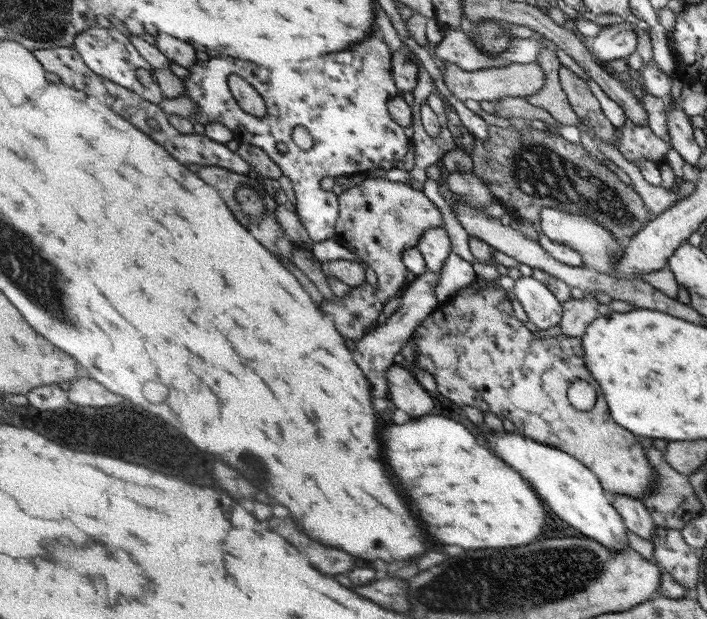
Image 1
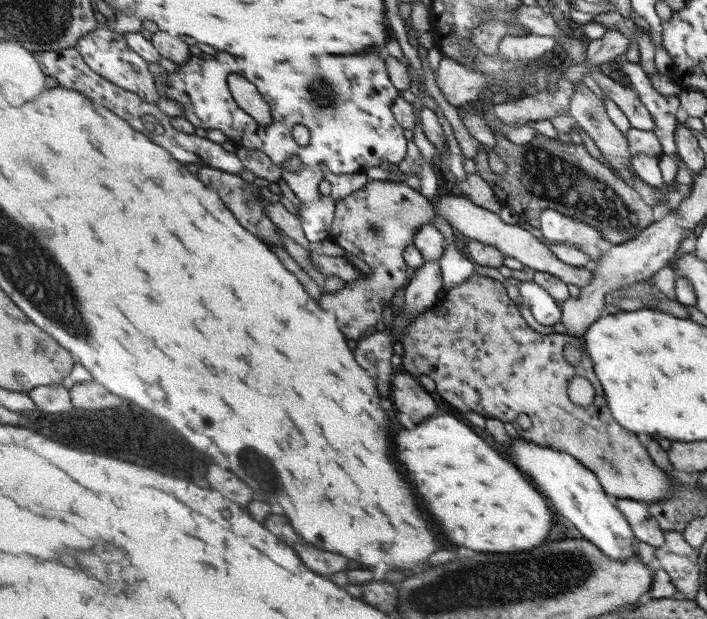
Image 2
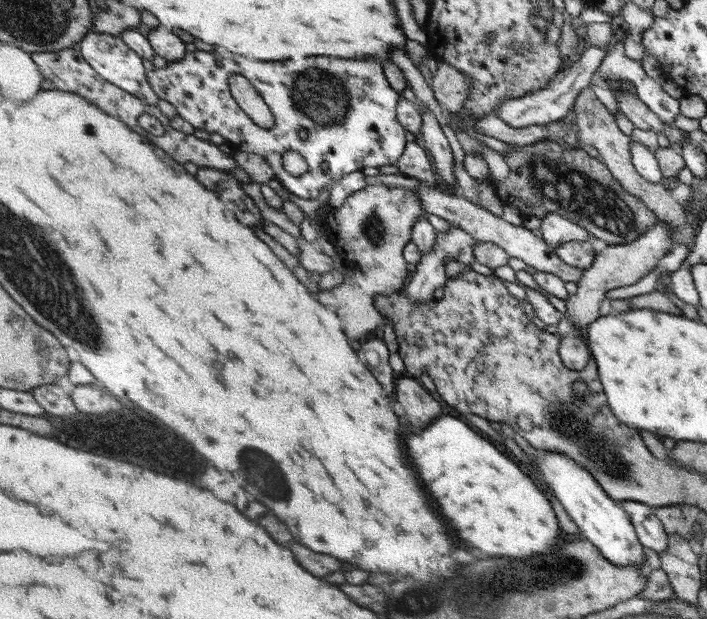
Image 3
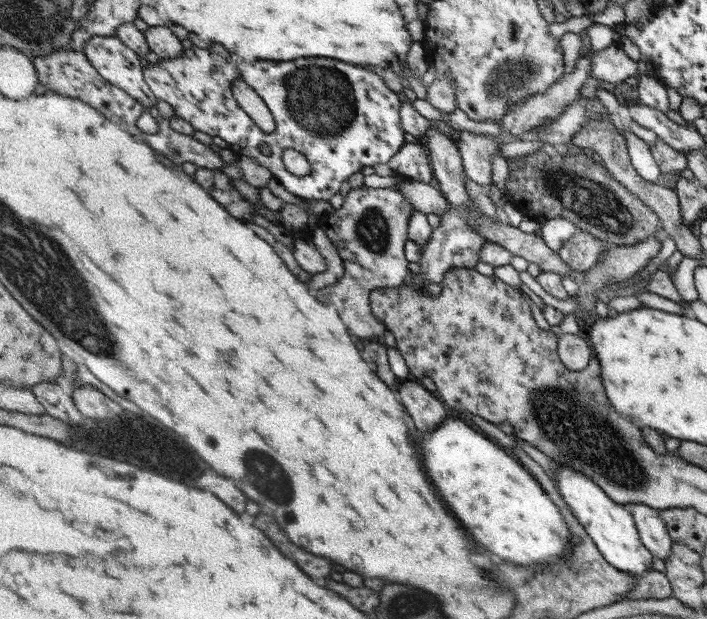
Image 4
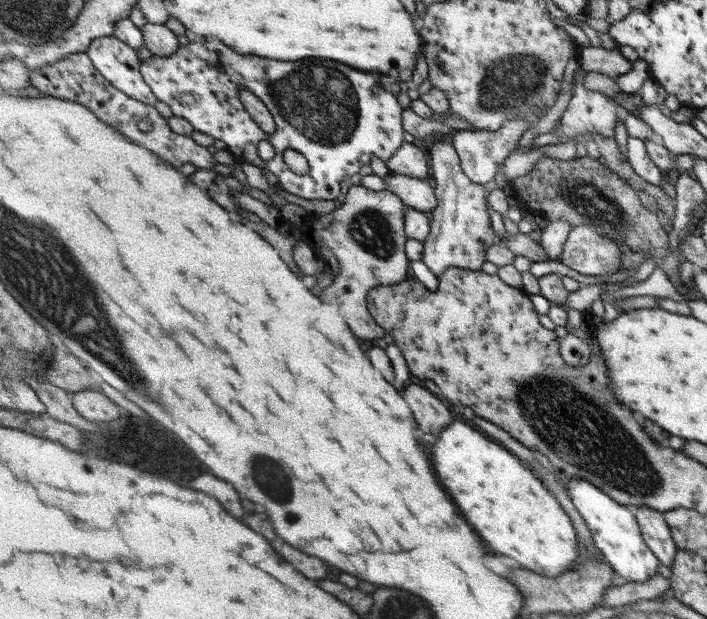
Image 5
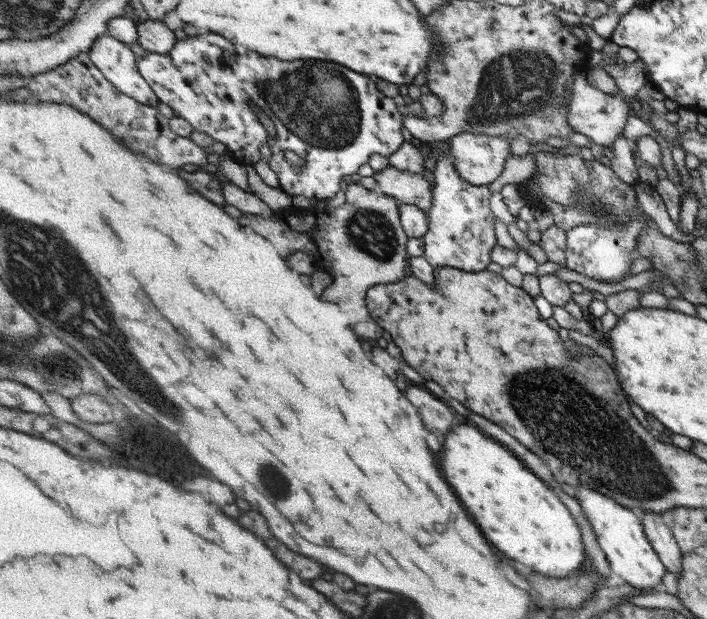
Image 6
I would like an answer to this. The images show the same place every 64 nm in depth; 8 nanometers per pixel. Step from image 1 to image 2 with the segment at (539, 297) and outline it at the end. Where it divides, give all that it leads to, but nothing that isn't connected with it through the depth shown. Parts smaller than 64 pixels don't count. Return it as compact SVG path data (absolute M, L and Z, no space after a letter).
M523 282L517 286L521 292L521 302L525 302L531 310L531 316L543 324L543 326L555 326L561 322L561 310L553 304L555 298L551 298L543 288L539 288L535 282Z

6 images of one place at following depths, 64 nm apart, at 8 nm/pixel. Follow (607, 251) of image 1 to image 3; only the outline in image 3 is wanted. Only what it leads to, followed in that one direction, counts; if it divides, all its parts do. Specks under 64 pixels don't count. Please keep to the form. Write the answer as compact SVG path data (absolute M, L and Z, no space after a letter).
M549 214L541 220L541 240L543 244L547 244L551 250L561 248L561 244L569 244L569 242L585 242L589 232L585 228L581 228L579 224L571 222L569 218L563 218L559 214Z

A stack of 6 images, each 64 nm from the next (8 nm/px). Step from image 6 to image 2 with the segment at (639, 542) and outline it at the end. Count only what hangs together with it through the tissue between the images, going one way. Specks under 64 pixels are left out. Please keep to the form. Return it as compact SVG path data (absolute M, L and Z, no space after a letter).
M525 440L515 442L515 446L509 448L509 454L513 456L513 460L517 460L517 464L521 464L521 470L533 476L537 488L541 488L541 492L545 492L549 502L555 506L555 512L567 518L575 526L575 530L581 532L585 540L589 540L595 548L599 548L611 560L627 562L627 560L639 558L635 534L631 526L627 524L623 512L605 494L595 474L589 468L585 468L577 458L565 452L529 444Z

